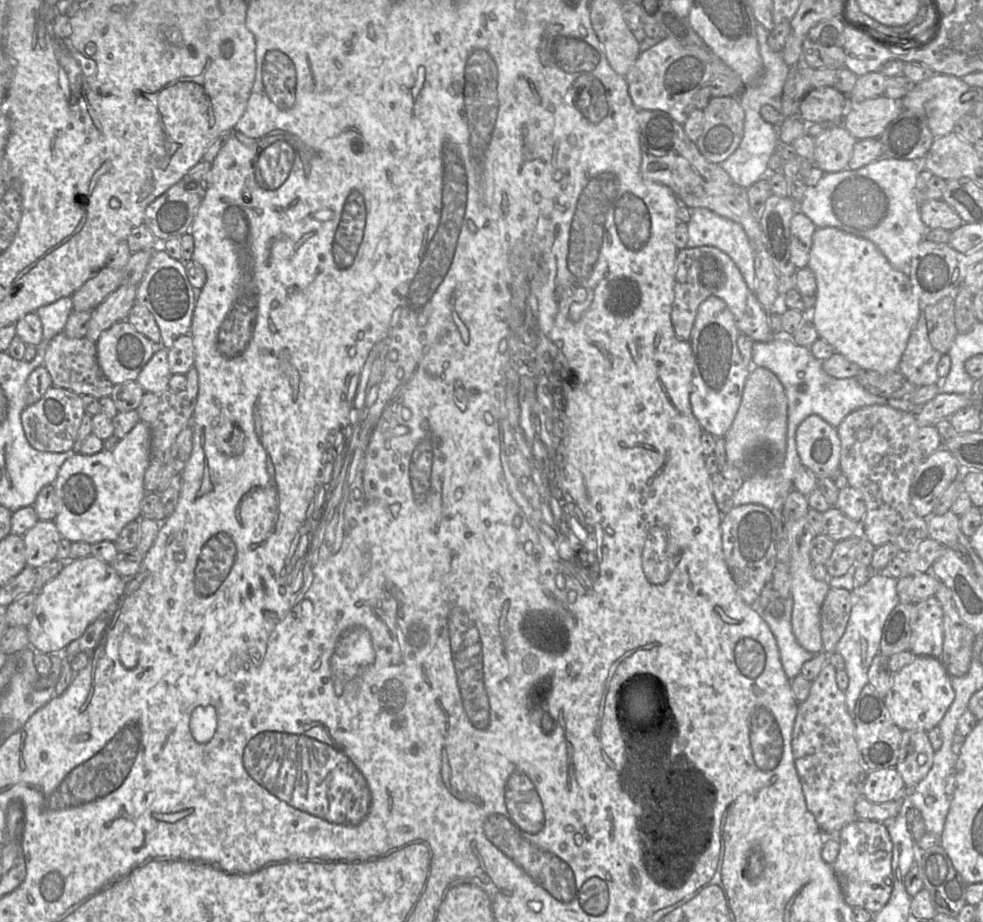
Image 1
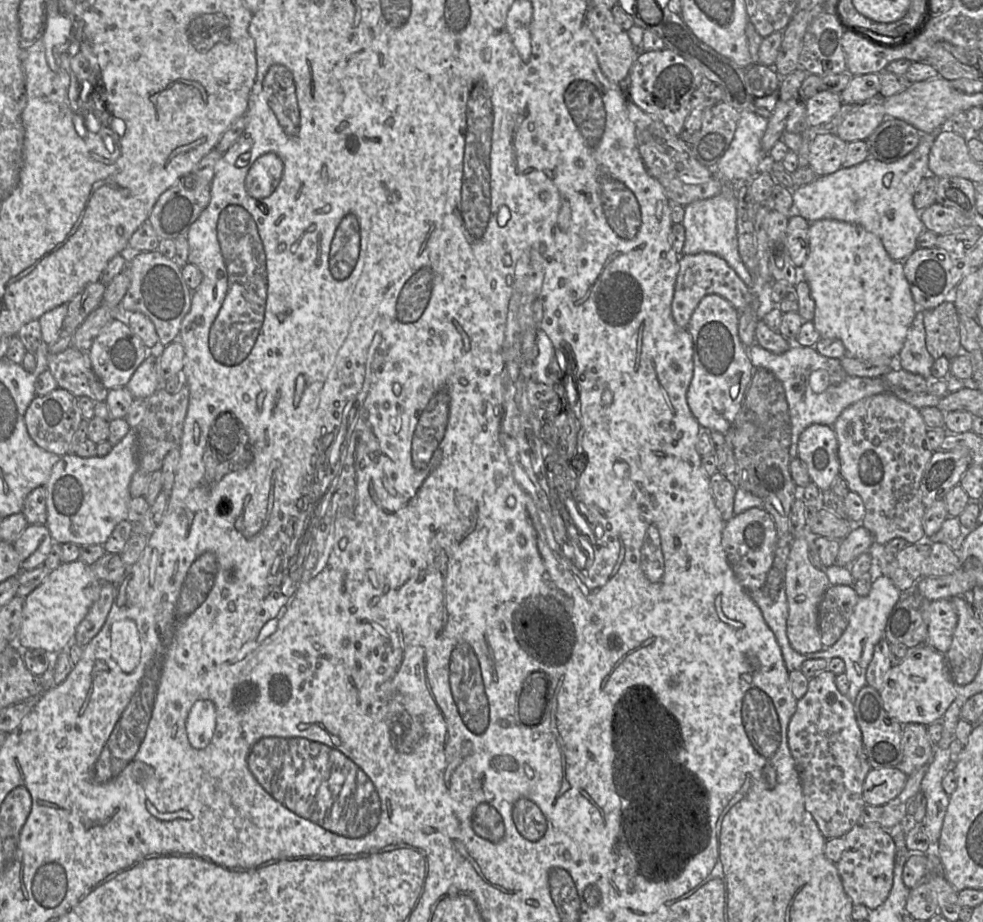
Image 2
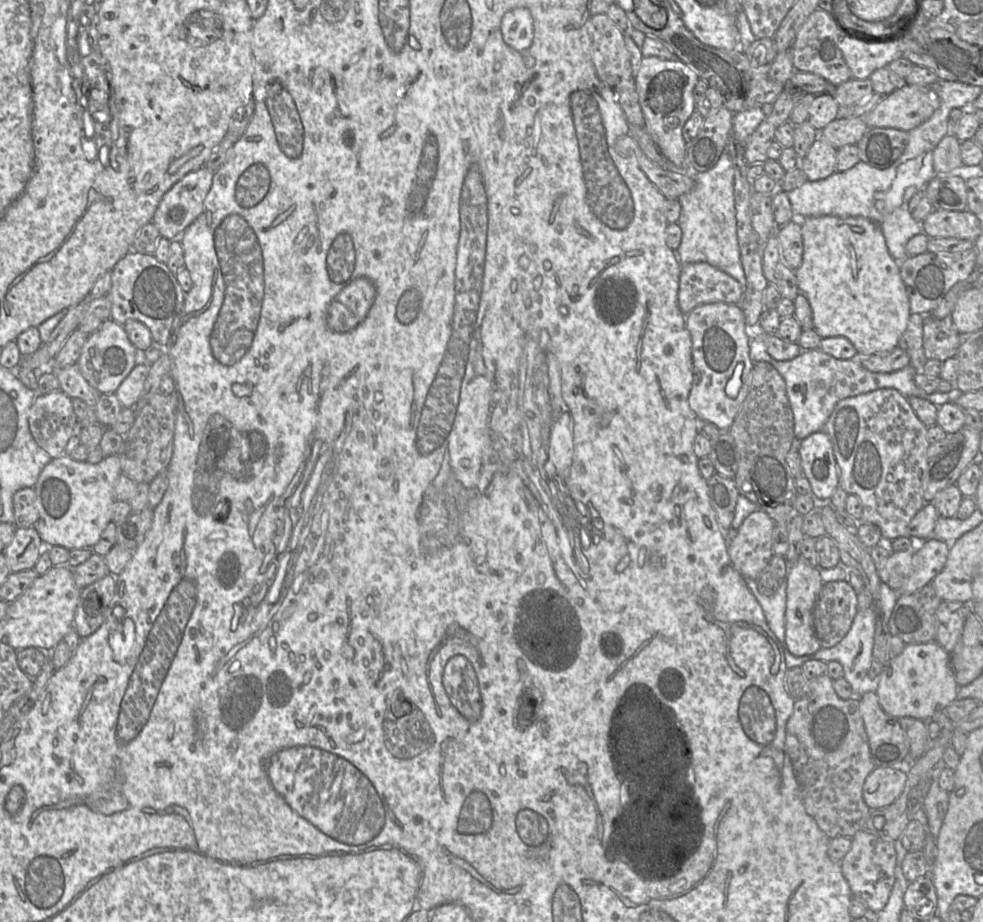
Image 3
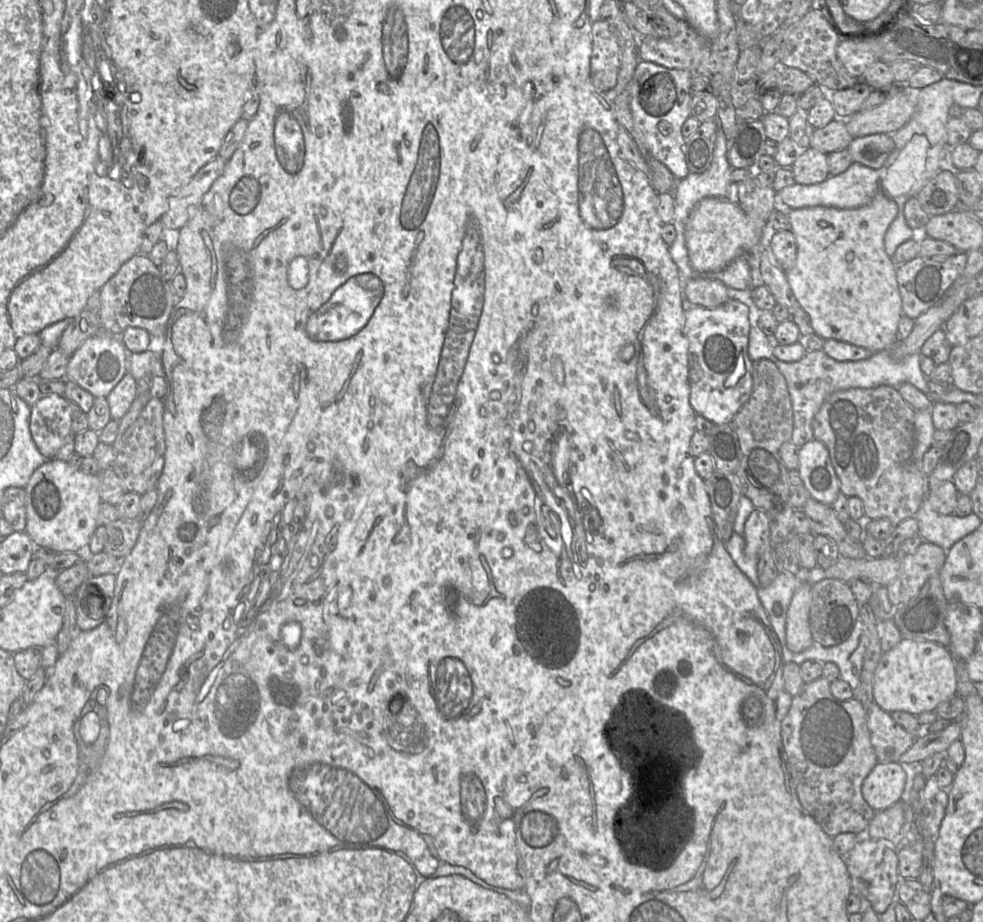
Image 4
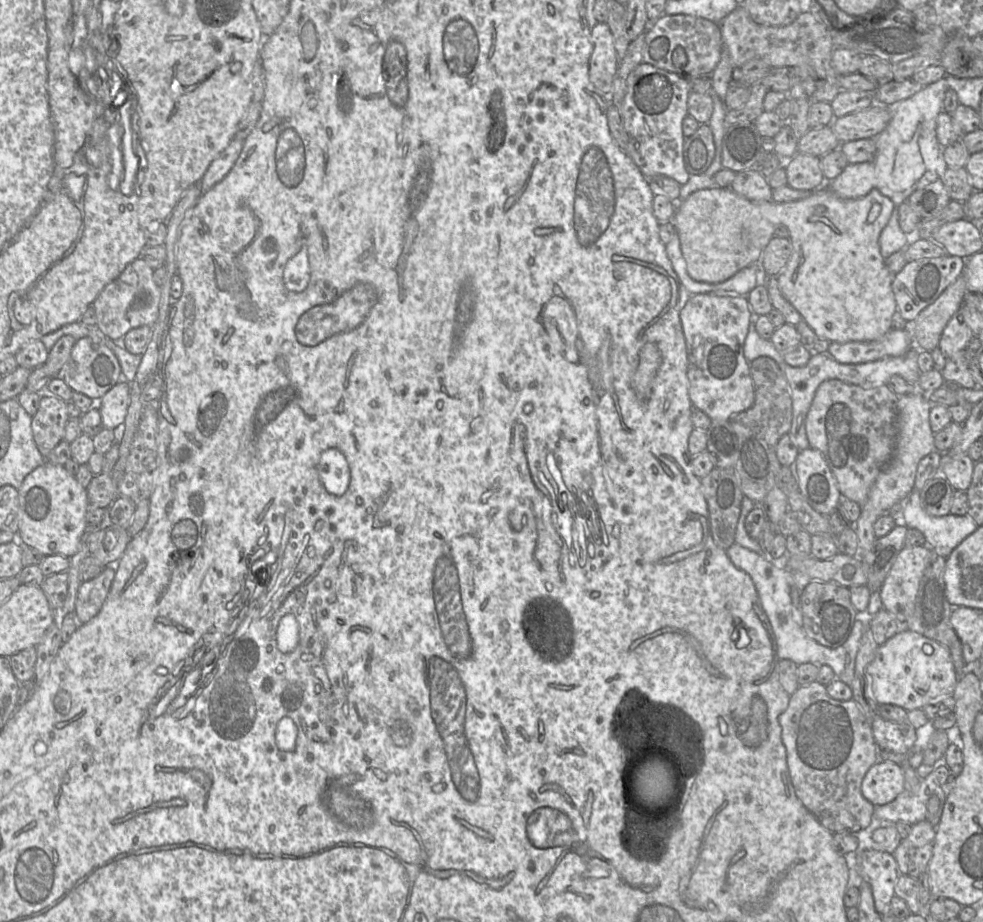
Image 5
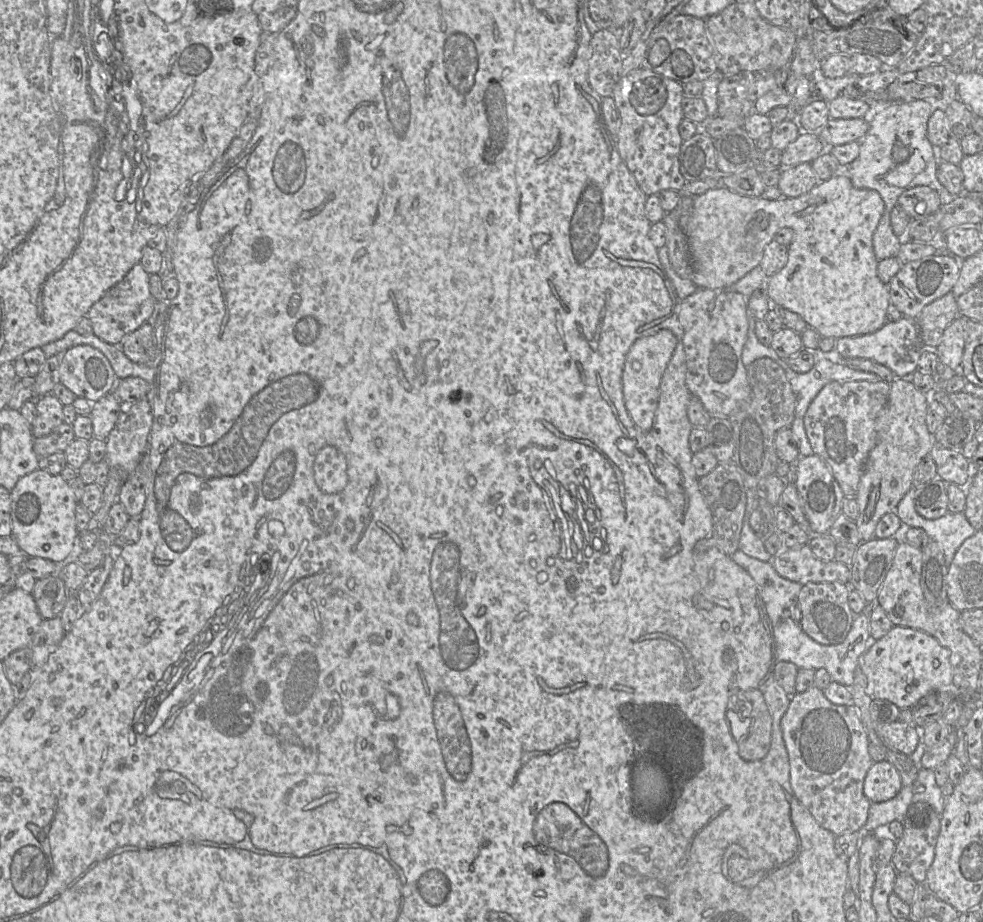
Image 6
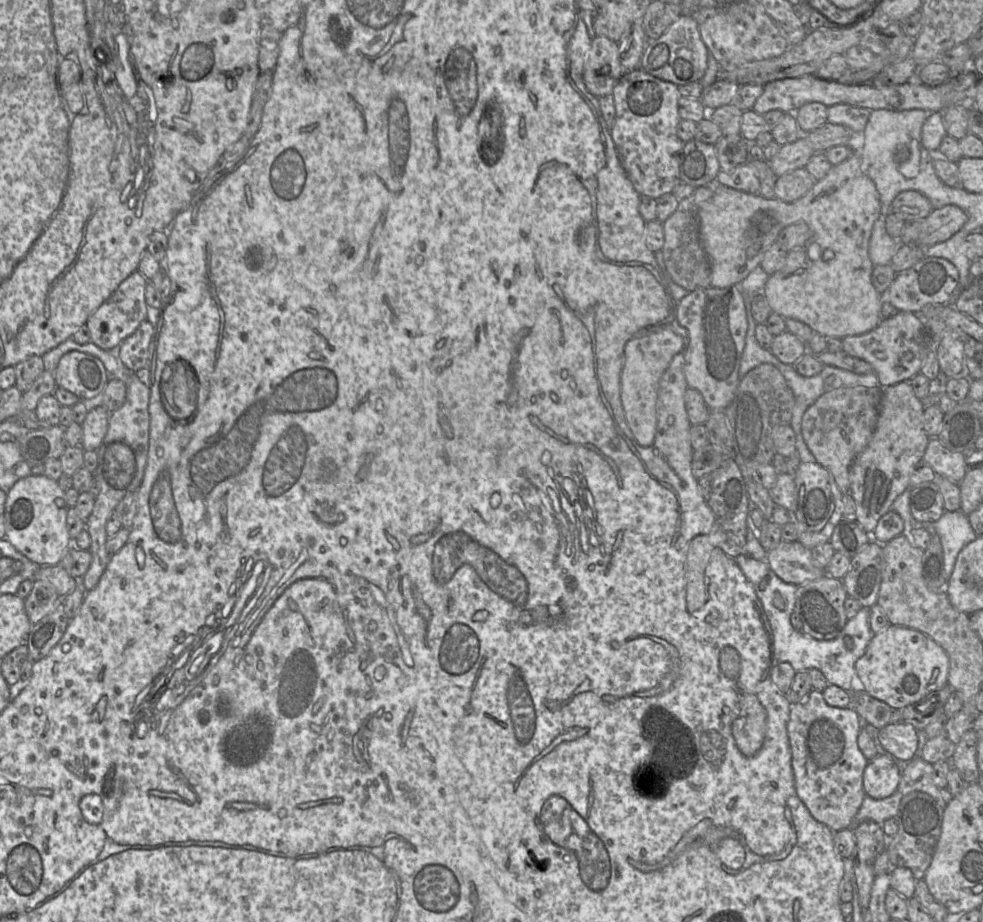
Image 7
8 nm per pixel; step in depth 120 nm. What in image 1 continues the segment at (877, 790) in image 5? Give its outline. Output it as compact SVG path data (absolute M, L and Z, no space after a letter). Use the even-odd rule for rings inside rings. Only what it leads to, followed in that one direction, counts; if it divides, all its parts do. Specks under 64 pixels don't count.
M895 767L869 771L864 782L863 796L871 802L885 803L901 798L905 783Z

